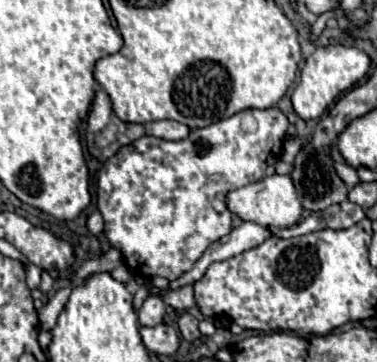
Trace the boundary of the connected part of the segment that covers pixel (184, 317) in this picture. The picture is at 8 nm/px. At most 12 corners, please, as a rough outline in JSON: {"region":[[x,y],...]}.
{"region":[[182,313],[178,329],[186,341],[200,335],[198,319]]}

